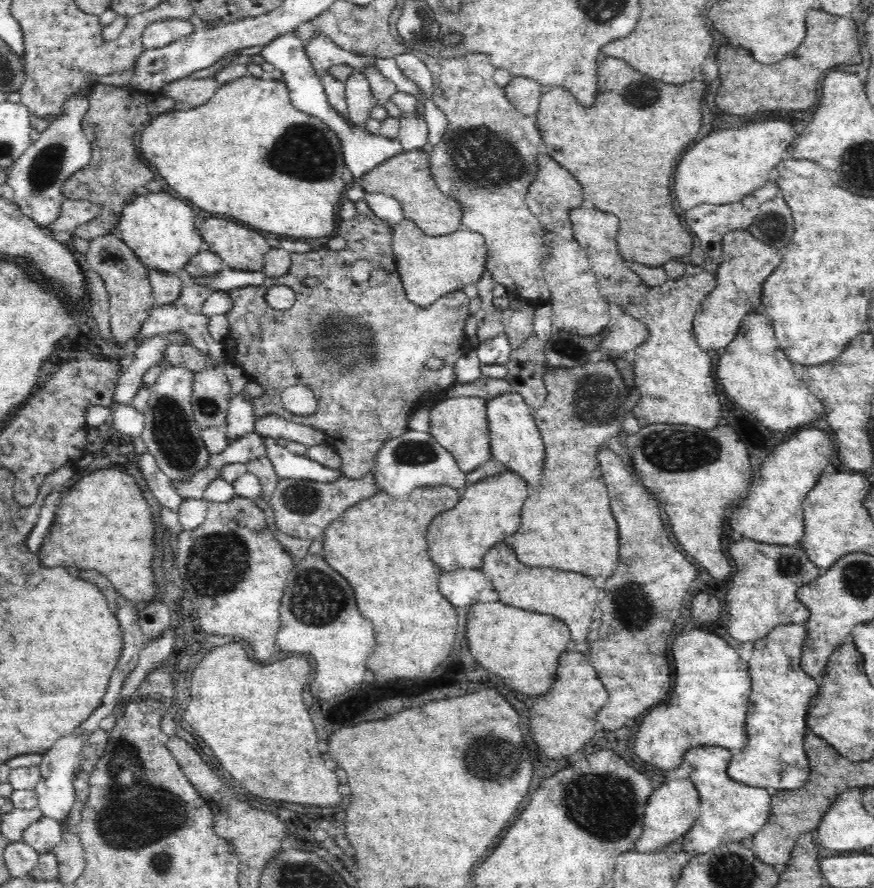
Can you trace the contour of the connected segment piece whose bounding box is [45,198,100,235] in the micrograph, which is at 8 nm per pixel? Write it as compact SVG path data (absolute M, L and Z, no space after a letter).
M65 198L60 204L58 218L46 226L45 230L47 232L67 232L73 235L80 224L90 222L98 214L100 214L100 205L96 205L96 203Z

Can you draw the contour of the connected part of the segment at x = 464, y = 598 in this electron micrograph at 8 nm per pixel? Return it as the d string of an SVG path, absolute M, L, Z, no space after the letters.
M458 568L444 572L440 578L440 592L454 606L468 606L478 603L480 593L491 587L491 582L479 568Z

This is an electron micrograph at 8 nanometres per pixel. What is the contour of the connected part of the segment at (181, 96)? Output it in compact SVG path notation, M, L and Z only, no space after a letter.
M214 76L208 78L184 77L165 84L159 93L173 98L180 107L192 108L206 104L221 85Z

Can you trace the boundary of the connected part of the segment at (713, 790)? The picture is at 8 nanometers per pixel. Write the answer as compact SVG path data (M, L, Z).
M695 747L684 755L681 768L699 790L702 804L692 828L683 836L681 845L690 855L700 855L728 842L741 842L755 835L768 822L772 810L772 791L732 780L727 773L733 752L726 748Z

